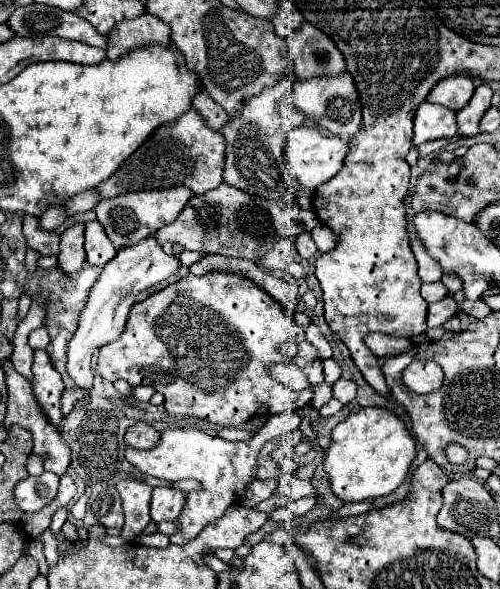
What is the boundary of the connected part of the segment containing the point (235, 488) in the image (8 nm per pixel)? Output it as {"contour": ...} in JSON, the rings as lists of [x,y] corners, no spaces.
{"contour":[[[284,412],[270,417],[270,421],[248,441],[230,443],[220,439],[218,435],[208,435],[200,429],[166,429],[160,435],[160,441],[152,449],[132,449],[126,447],[126,459],[138,467],[144,475],[152,475],[158,479],[168,481],[180,481],[180,479],[198,479],[202,483],[202,491],[188,493],[186,497],[186,509],[176,519],[180,531],[170,537],[172,543],[184,545],[186,541],[192,541],[198,537],[198,533],[214,519],[222,517],[222,513],[230,505],[238,505],[238,501],[244,495],[244,489],[248,483],[254,481],[256,471],[256,455],[262,449],[262,445],[278,437],[286,431],[294,431],[299,428],[301,418],[298,412]]]}

